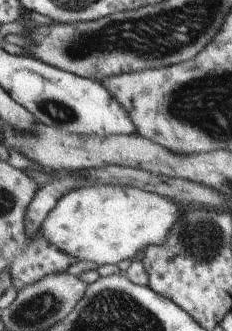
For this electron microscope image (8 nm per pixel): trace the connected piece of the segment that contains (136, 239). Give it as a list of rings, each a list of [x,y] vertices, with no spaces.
[[[100,182],[72,188],[62,194],[41,222],[39,231],[42,238],[62,254],[68,254],[76,262],[92,262],[100,266],[116,264],[120,260],[136,260],[148,246],[160,246],[178,214],[180,208],[170,198]]]

